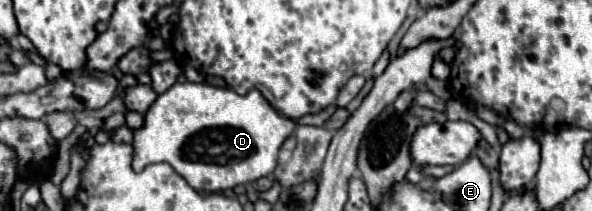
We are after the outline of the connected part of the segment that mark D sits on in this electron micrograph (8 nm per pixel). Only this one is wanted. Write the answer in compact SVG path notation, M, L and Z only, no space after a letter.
M175 83L169 91L157 97L145 113L145 125L135 131L133 167L135 171L141 171L151 163L169 163L197 191L225 191L271 175L277 167L277 153L295 127L295 121L281 115L259 91L237 95L233 89L211 87L205 83Z

